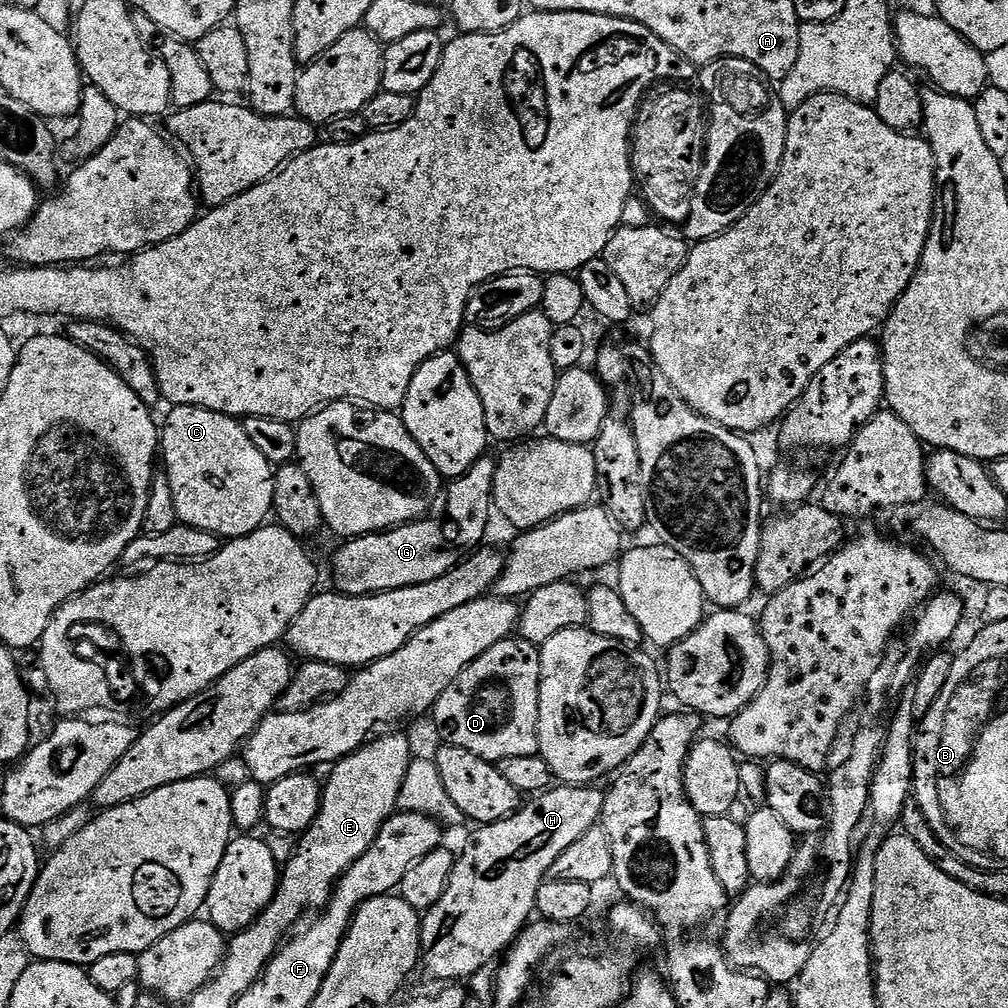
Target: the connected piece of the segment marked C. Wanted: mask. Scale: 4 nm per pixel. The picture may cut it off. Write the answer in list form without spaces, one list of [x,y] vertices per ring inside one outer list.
[[[177,404],[171,411],[162,420],[160,452],[163,467],[168,467],[177,521],[221,538],[263,528],[273,515],[274,465],[254,446],[243,423],[235,416],[189,404]]]

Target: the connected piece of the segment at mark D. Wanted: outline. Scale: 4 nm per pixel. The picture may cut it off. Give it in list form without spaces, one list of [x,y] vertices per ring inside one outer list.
[[[523,638],[499,640],[486,654],[482,654],[438,698],[432,709],[431,719],[436,719],[436,728],[445,745],[453,744],[462,750],[470,750],[483,760],[498,762],[502,758],[526,758],[539,753],[538,706],[540,705],[540,649]]]

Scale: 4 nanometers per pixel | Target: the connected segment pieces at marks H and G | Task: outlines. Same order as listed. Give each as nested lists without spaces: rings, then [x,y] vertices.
[[[553,786],[547,792],[541,792],[533,795],[532,800],[523,805],[513,816],[509,816],[507,820],[499,820],[493,824],[485,824],[468,840],[468,849],[464,853],[456,856],[456,865],[450,874],[450,882],[446,886],[446,890],[442,894],[442,898],[438,898],[438,902],[434,906],[423,913],[420,921],[420,951],[422,953],[422,972],[429,976],[432,980],[444,980],[440,982],[468,982],[474,973],[482,970],[486,965],[493,963],[497,958],[503,957],[504,953],[512,947],[512,943],[516,941],[517,936],[528,927],[533,919],[536,910],[536,899],[538,898],[538,886],[542,886],[550,870],[550,866],[554,866],[554,862],[558,862],[558,854],[562,854],[562,850],[567,850],[569,846],[574,846],[574,842],[578,842],[578,838],[582,838],[582,834],[586,834],[586,830],[597,827],[598,821],[604,814],[604,798],[605,793],[599,792],[596,786]]]
[[[491,455],[481,456],[466,475],[455,477],[447,485],[448,517],[444,521],[425,518],[412,524],[389,528],[386,532],[371,532],[368,536],[345,539],[332,560],[335,587],[347,596],[369,596],[406,586],[418,586],[442,578],[473,550],[484,544],[486,522],[492,503],[492,479],[497,461]]]

